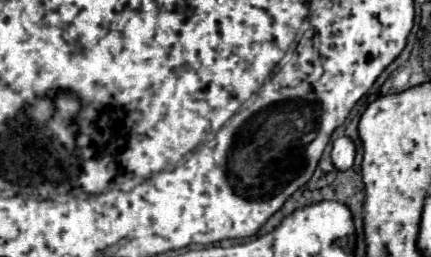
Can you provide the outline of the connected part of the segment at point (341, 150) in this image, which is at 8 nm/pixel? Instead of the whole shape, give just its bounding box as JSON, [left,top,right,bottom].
[332,135,356,171]

